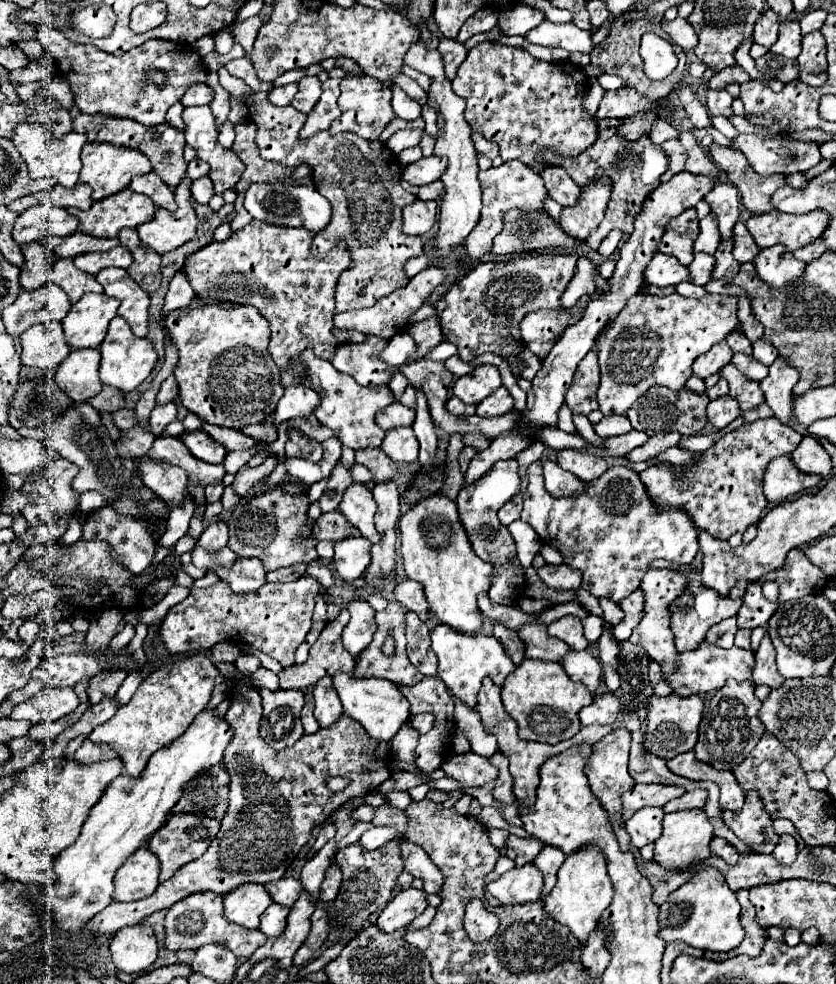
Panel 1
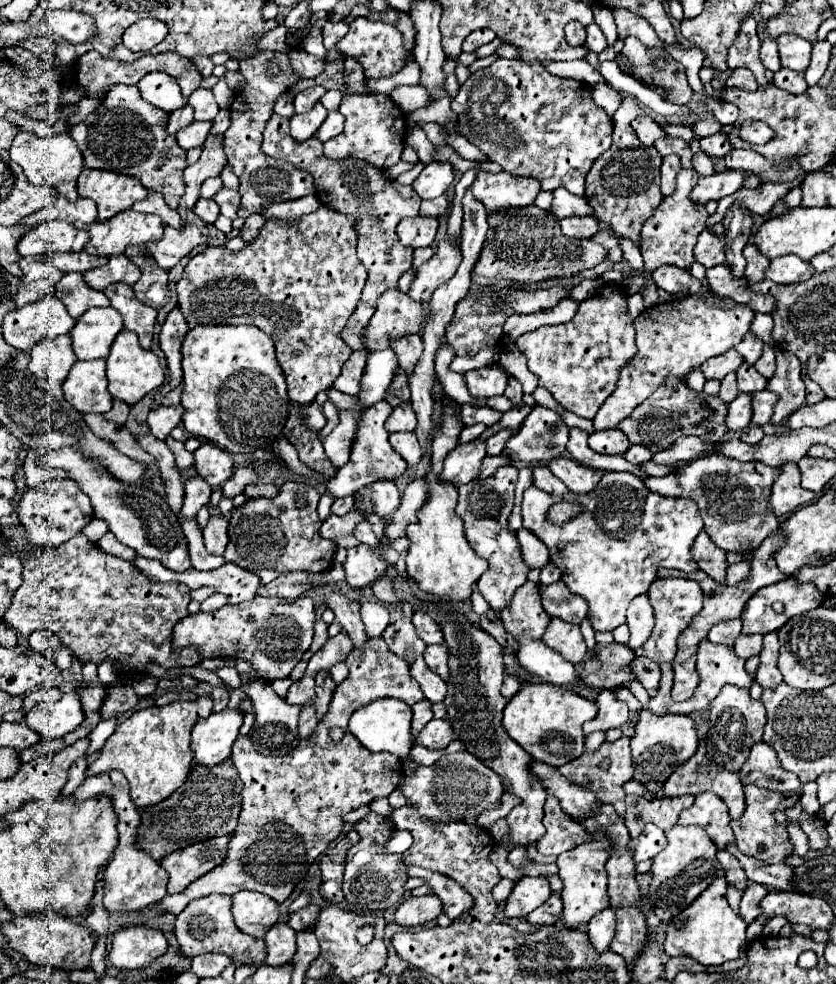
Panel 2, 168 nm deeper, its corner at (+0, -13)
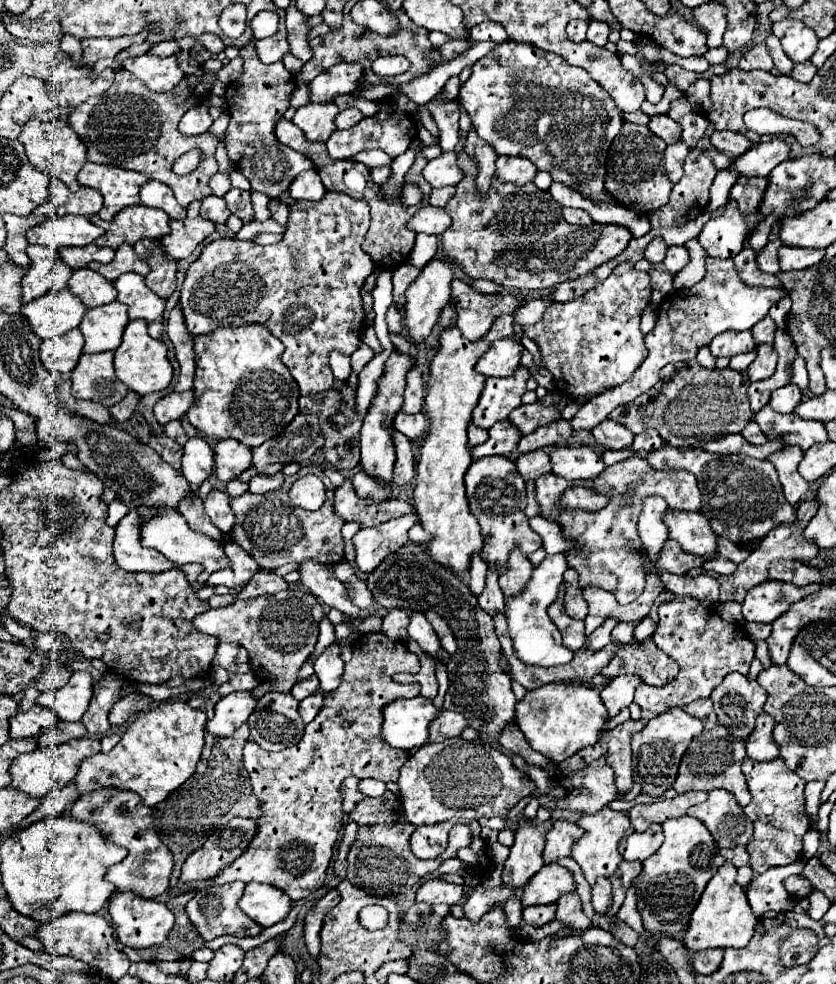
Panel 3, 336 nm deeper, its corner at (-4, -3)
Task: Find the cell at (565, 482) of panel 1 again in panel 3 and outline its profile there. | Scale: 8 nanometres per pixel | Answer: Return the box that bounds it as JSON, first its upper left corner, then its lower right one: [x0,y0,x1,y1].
[514,449,552,481]

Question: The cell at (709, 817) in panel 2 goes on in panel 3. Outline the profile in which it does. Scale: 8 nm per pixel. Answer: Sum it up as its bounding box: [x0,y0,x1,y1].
[688,789,752,847]

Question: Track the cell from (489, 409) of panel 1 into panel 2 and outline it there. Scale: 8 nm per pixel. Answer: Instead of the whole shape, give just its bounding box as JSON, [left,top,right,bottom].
[460,423,486,443]

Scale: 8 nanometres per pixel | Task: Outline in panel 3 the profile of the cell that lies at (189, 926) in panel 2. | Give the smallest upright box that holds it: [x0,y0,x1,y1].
[186,881,262,941]

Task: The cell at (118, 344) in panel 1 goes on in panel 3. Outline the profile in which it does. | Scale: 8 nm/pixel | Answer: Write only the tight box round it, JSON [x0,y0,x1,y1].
[114,319,174,395]

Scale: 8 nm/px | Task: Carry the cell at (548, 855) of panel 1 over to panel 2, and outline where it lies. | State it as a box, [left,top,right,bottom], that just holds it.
[526,893,562,925]

